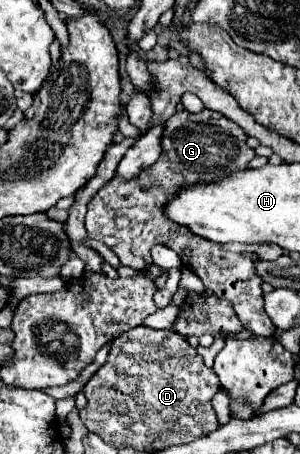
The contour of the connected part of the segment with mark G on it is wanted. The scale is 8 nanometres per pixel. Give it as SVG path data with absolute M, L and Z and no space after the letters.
M202 110L198 114L176 112L164 122L160 148L160 158L150 168L142 170L128 182L122 182L120 176L114 176L94 194L84 218L88 236L104 242L120 258L120 264L134 270L144 270L150 266L152 246L170 246L180 256L182 266L192 270L208 290L212 290L218 298L226 298L232 302L246 330L256 336L272 336L276 328L264 312L260 290L262 280L254 270L254 260L242 254L224 252L220 244L198 238L188 228L178 226L162 216L164 204L176 196L180 186L200 182L208 184L226 178L226 174L232 174L236 170L244 170L256 156L254 150L246 146L246 132L238 124L212 110Z

